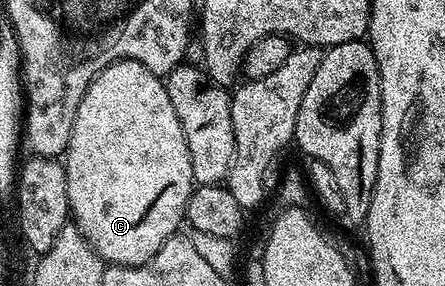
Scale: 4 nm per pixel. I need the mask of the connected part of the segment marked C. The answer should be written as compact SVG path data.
M114 60L89 83L89 89L83 94L83 98L79 102L79 110L75 114L75 126L69 139L69 147L63 156L63 163L67 194L69 195L69 212L71 216L77 219L77 228L82 232L80 235L88 247L95 249L102 261L113 266L132 266L144 264L145 261L150 260L161 249L162 242L178 231L177 223L180 220L182 223L185 208L189 205L189 196L195 187L187 138L181 120L176 116L175 106L171 104L171 99L168 98L166 81L151 70L147 70L147 66L143 66L137 60Z

